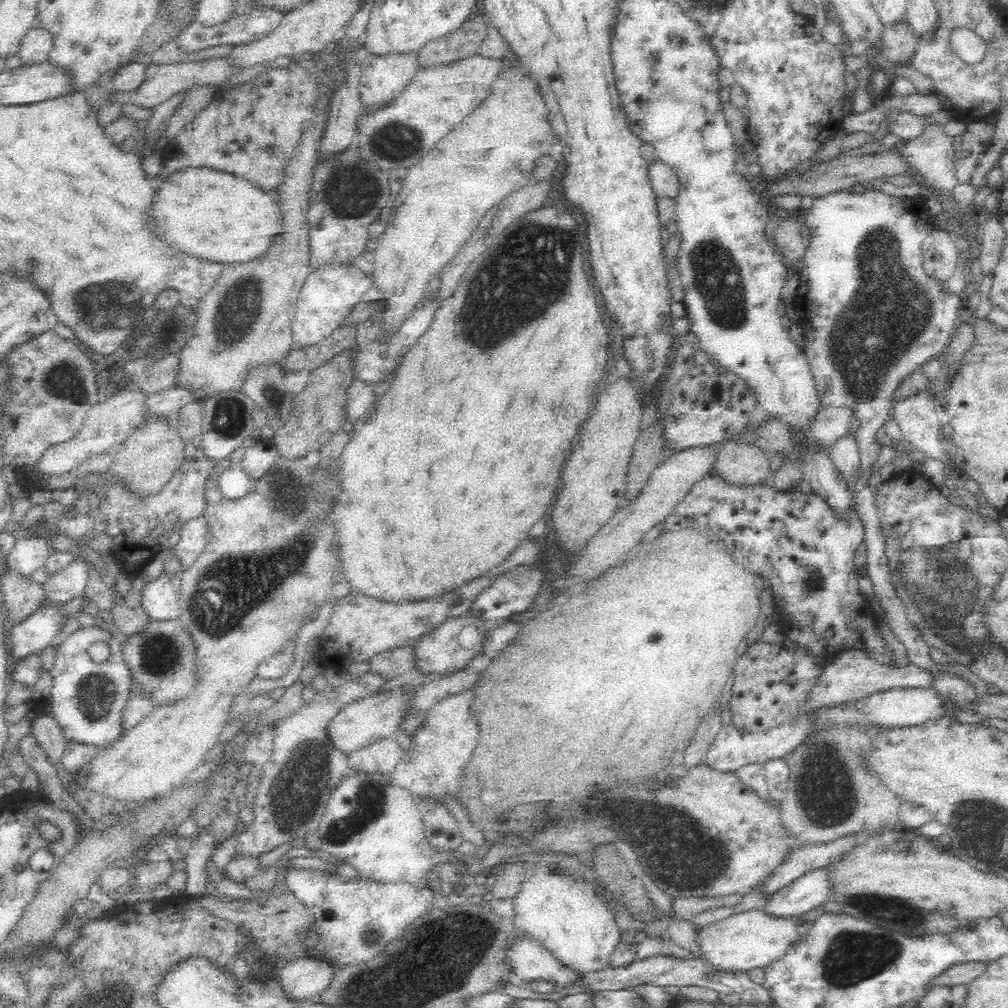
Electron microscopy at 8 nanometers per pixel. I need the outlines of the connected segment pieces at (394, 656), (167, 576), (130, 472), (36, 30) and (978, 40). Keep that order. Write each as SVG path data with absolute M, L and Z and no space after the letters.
M415 644L402 645L375 654L369 661L371 671L384 674L385 678L392 679L395 676L412 670L415 666L415 659L417 658L415 648Z
M162 573L160 577L147 582L142 591L141 606L156 621L175 620L179 616L181 573Z
M151 417L112 451L113 462L109 469L120 479L126 478L134 491L157 493L170 480L180 462L184 462L185 442L178 427L170 426L165 418Z
M36 25L24 36L18 56L22 59L23 64L45 61L50 52L54 50L55 42L54 32L46 27Z
M952 27L948 33L948 44L953 55L964 64L981 63L985 58L985 40L966 27Z

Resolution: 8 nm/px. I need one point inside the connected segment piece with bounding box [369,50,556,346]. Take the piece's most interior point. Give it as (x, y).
(490, 156)

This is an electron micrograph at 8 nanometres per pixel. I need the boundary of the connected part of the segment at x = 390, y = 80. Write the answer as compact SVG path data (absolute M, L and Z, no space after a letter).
M366 50L359 62L359 91L363 107L379 105L396 98L402 88L412 80L420 66L420 51L375 53Z

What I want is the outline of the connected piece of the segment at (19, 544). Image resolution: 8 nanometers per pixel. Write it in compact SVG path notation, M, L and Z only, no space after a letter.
M24 536L17 539L7 554L8 568L28 577L34 570L43 566L48 552L50 545L44 537Z

